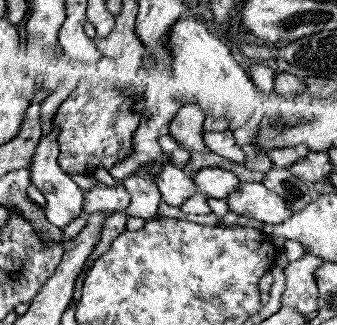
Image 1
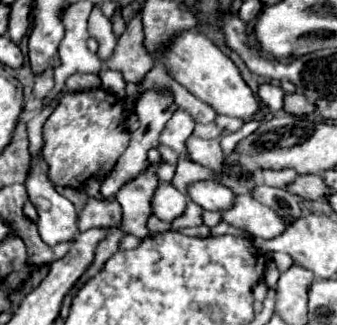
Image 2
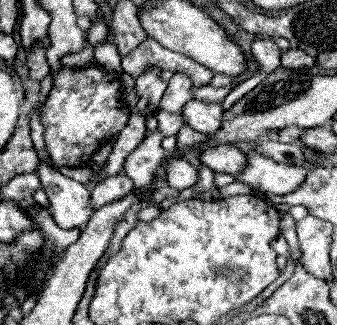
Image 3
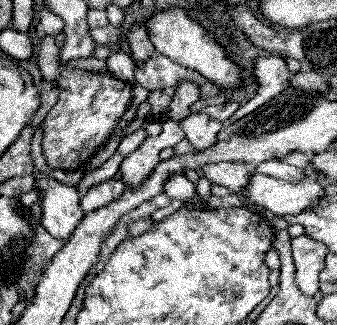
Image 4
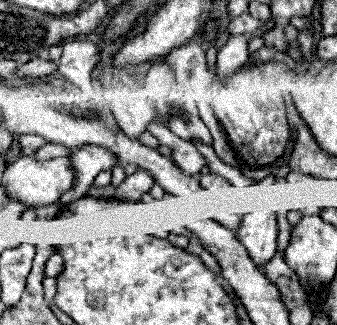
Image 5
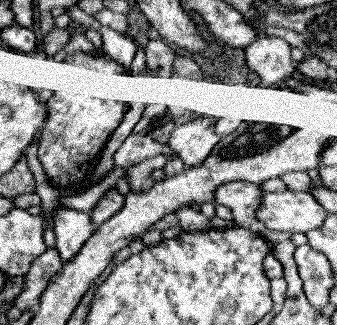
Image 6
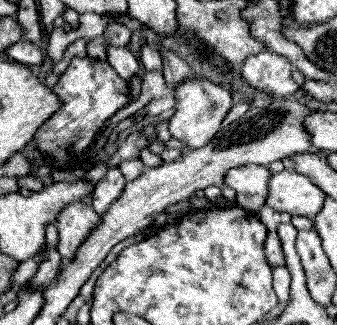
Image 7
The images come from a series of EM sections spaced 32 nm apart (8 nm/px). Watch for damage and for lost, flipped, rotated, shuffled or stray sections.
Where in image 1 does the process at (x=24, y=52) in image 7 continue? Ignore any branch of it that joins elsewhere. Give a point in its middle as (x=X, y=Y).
(x=3, y=34)

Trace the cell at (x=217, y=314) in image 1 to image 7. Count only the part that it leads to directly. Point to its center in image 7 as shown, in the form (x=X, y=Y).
(x=201, y=279)

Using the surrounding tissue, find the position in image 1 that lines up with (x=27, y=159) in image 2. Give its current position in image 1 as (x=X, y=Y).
(x=36, y=147)

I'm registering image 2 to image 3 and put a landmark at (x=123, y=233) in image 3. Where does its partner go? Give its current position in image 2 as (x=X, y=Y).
(x=106, y=256)

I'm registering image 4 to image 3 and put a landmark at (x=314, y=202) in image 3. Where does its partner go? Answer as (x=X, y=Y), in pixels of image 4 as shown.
(x=312, y=224)

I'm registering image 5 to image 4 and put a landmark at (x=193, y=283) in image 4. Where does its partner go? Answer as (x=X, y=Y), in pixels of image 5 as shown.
(x=136, y=290)

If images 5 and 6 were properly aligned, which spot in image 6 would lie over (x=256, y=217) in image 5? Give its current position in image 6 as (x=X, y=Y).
(x=72, y=214)

